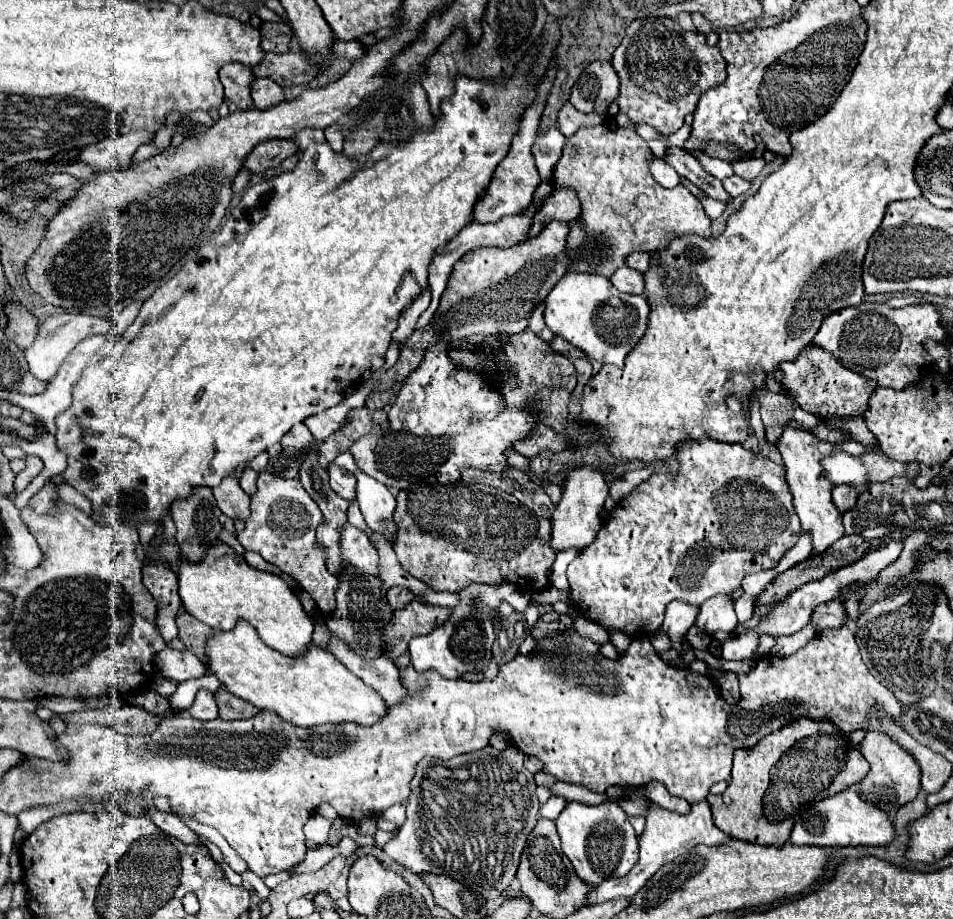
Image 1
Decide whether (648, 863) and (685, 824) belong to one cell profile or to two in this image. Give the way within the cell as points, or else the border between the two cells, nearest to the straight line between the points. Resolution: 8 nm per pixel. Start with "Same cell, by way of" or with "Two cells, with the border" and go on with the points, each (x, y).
Same cell, by way of (667, 844)

